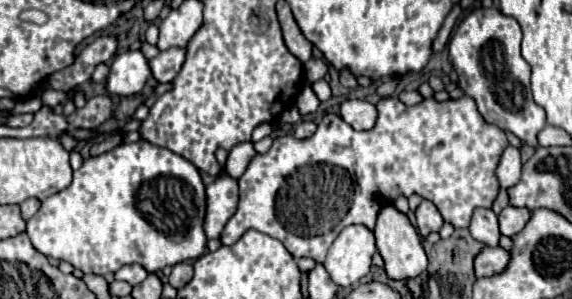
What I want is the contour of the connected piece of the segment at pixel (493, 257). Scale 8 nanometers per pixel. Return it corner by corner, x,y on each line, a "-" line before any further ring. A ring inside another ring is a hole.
485,246
477,256
475,256
475,276
489,276
489,274
497,274
497,270
505,268
505,262
509,262
509,252
495,246

